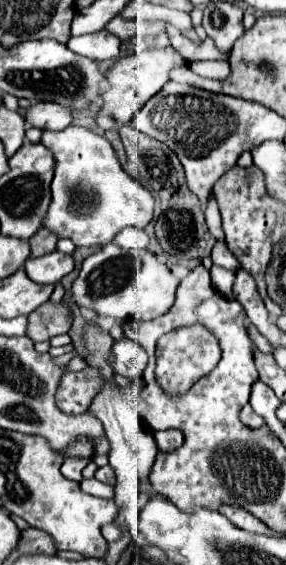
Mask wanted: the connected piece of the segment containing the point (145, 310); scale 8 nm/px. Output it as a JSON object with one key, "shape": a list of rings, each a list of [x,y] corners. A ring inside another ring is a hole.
{"shape":[[[104,244],[98,252],[90,254],[80,268],[78,278],[72,282],[72,300],[80,308],[90,308],[98,316],[112,316],[122,320],[152,320],[170,310],[174,304],[176,278],[170,270],[154,258],[148,250],[130,252],[114,244]]]}

